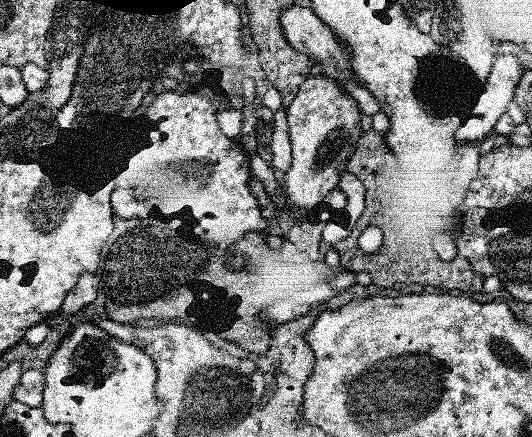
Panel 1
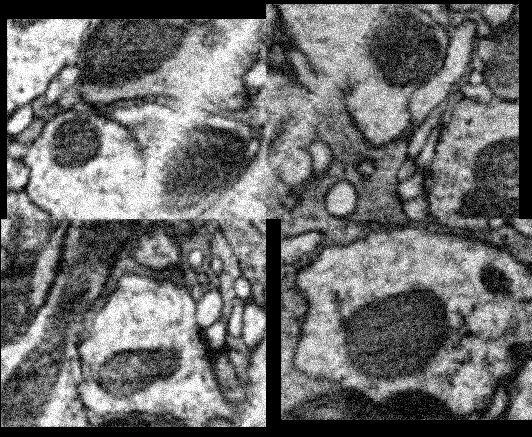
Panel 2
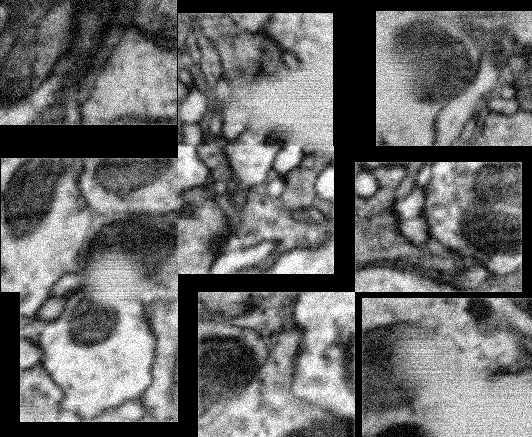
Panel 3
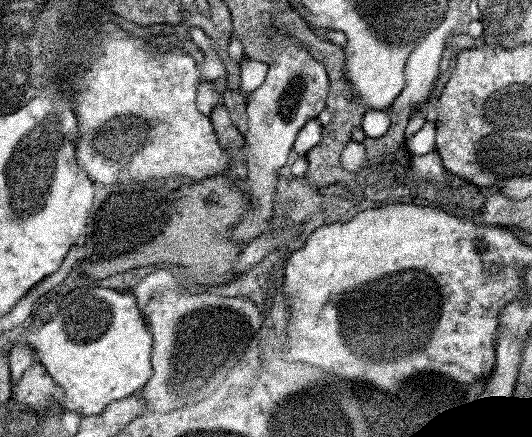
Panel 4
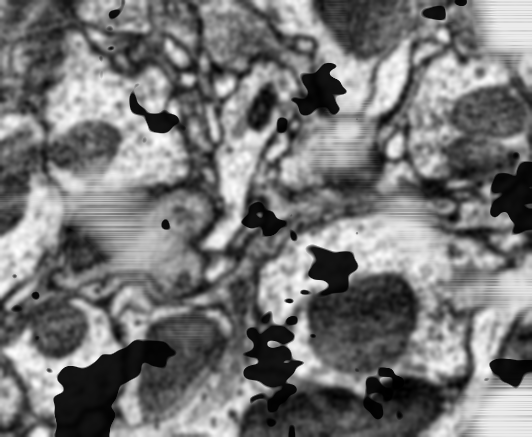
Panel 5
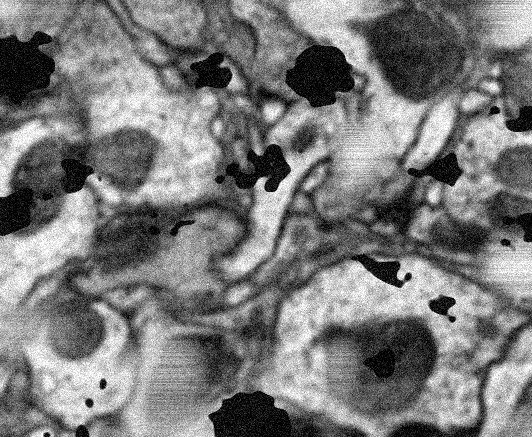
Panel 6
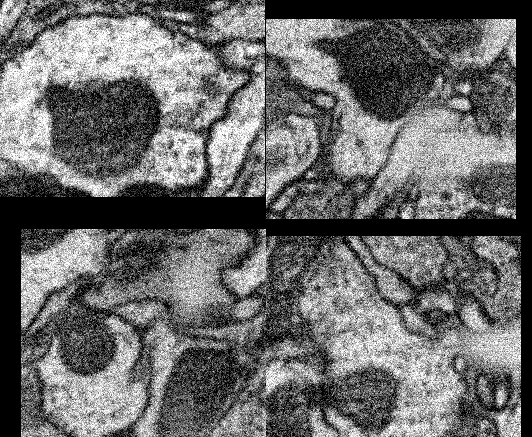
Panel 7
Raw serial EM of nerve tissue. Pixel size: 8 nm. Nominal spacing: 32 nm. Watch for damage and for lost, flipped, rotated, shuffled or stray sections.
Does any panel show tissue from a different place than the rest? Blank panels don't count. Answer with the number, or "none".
none

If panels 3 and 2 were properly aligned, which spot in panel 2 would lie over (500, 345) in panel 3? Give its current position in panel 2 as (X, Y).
(513, 315)

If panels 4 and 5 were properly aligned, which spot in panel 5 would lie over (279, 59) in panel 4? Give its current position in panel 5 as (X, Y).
(250, 67)

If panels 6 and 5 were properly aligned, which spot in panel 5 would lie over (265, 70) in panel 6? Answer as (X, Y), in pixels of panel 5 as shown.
(213, 47)

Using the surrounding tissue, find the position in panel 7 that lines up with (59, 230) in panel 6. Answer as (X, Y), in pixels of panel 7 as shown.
(69, 245)

